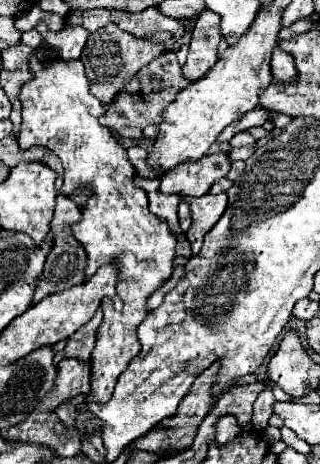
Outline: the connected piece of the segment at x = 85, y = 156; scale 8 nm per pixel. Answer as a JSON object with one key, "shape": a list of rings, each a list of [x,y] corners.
{"shape":[[[33,55],[29,67],[35,79],[27,81],[19,93],[23,105],[19,147],[31,149],[41,145],[61,159],[65,169],[63,195],[73,195],[79,189],[91,191],[83,205],[81,221],[71,225],[73,237],[87,253],[85,277],[93,275],[103,263],[115,261],[119,265],[115,291],[123,305],[121,309],[111,307],[113,303],[101,305],[103,321],[97,329],[97,343],[91,353],[91,393],[87,395],[89,401],[107,401],[117,377],[139,353],[137,327],[147,315],[147,297],[171,277],[177,239],[169,227],[147,209],[147,193],[133,183],[135,171],[127,159],[127,151],[117,143],[111,131],[99,123],[105,109],[101,101],[89,93],[89,79],[85,77],[81,61],[55,59],[39,63]]]}

